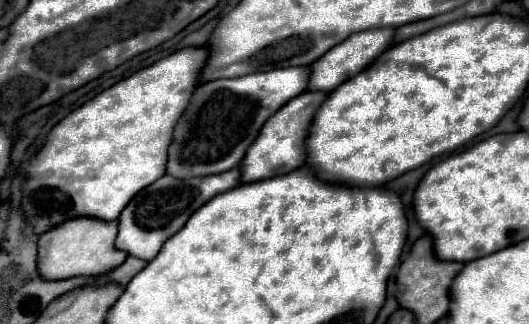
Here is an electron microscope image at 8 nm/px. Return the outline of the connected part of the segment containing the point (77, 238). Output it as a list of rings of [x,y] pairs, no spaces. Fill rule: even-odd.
[[[71,219],[45,235],[39,237],[37,241],[39,253],[37,253],[37,273],[45,281],[59,281],[59,279],[69,279],[69,277],[99,277],[115,267],[119,267],[125,259],[127,253],[119,253],[115,249],[115,221],[99,221],[99,219]],[[57,237],[59,237],[59,247],[57,247]]]

